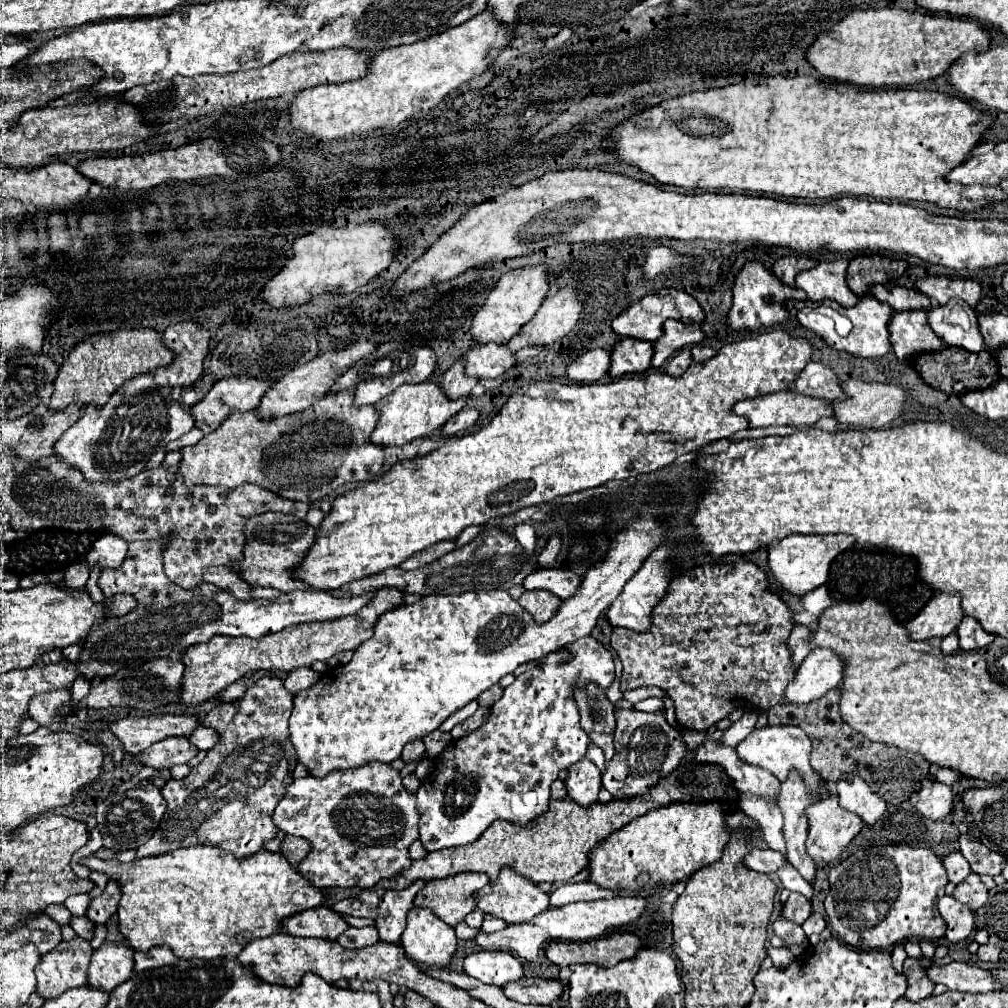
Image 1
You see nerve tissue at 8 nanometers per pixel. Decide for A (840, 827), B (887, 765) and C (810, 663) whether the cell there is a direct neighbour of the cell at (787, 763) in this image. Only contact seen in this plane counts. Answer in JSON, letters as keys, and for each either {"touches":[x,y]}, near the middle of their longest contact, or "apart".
{"A":{"touches":[828,797]},"B":{"touches":[809,752]},"C":"apart"}

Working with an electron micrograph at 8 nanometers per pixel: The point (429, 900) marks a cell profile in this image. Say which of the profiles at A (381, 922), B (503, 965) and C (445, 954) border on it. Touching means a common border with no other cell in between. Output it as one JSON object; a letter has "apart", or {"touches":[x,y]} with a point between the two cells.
{"A":{"touches":[416,894]},"B":"apart","C":{"touches":[435,914]}}

